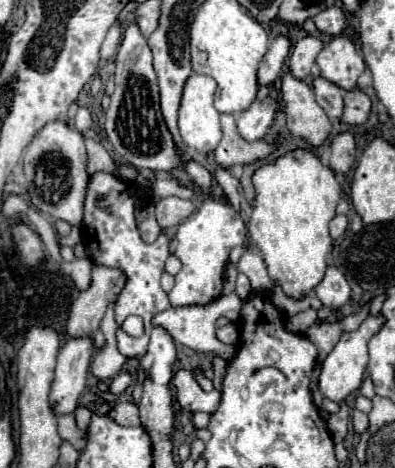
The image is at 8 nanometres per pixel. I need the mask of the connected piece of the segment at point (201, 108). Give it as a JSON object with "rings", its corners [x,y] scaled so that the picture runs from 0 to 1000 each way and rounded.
{"rings":[[[486,156],[471,173],[456,224],[456,288],[466,306],[506,327],[537,327],[562,297],[552,237],[542,233],[547,173]]]}

